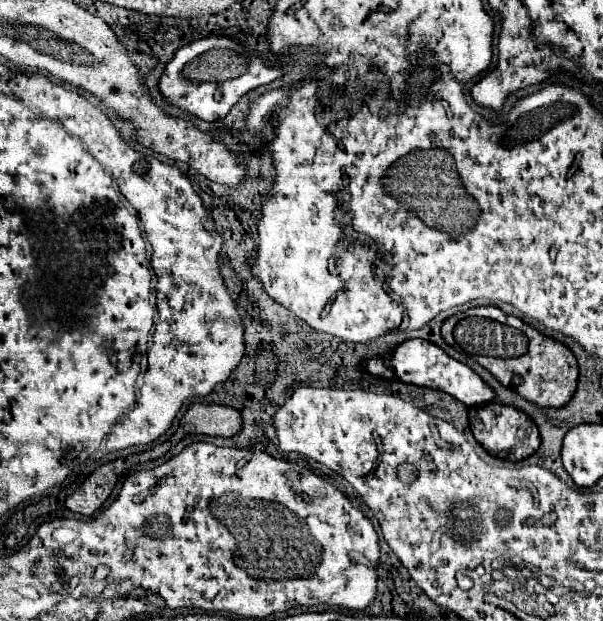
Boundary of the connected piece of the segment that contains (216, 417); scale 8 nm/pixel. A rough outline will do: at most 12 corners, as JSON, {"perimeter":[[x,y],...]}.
{"perimeter":[[191,404],[181,424],[229,438],[241,430],[235,408]]}

